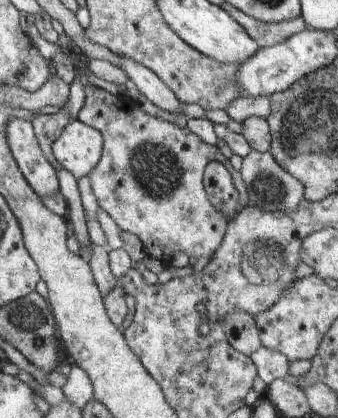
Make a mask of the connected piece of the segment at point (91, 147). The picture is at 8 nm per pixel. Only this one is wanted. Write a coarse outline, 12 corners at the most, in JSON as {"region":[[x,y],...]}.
{"region":[[70,122],[53,154],[76,179],[103,154],[103,133]]}

